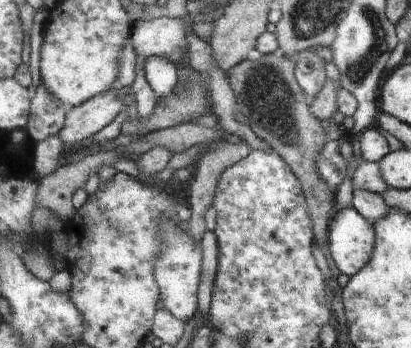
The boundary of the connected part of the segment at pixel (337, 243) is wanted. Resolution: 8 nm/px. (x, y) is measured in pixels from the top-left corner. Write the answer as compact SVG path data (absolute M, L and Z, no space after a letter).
M354 206L335 213L329 229L330 250L339 273L350 278L372 260L376 251L375 225Z

